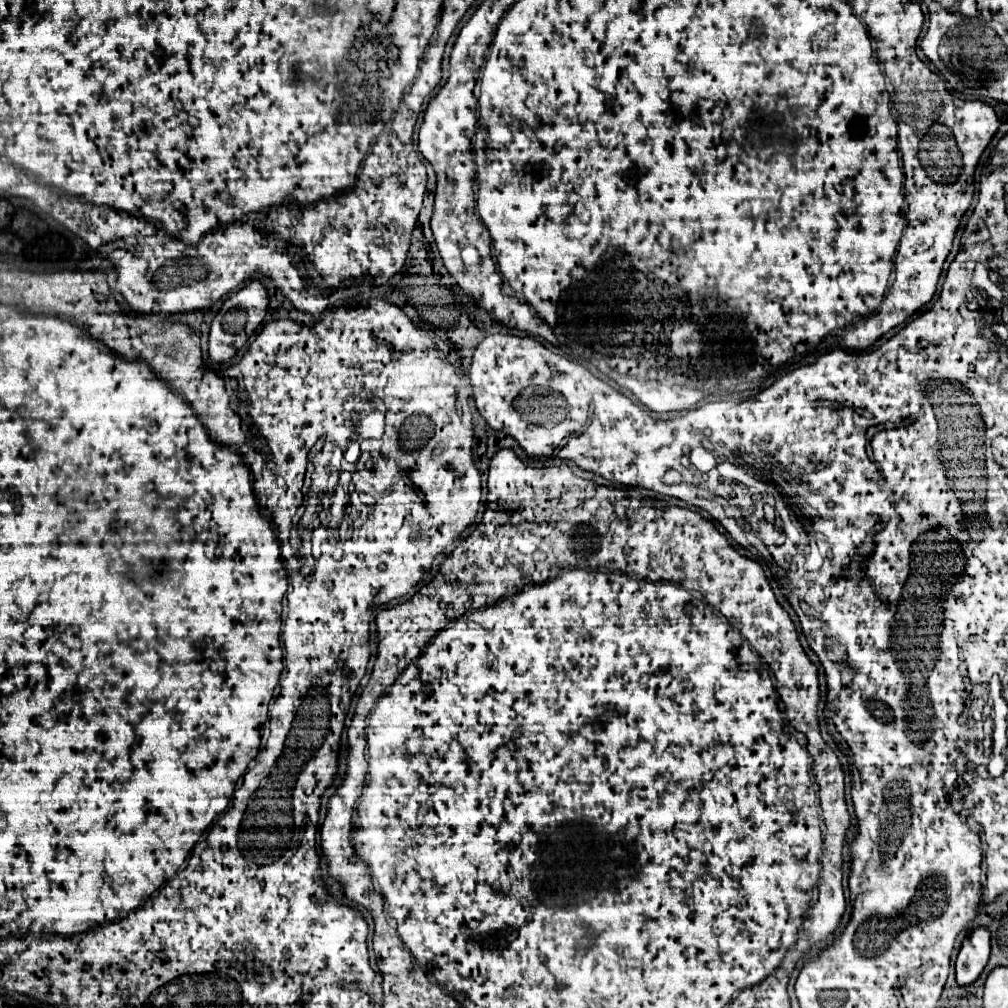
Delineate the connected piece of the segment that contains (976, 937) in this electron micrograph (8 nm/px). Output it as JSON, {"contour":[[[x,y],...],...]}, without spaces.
{"contour":[[[984,926],[974,928],[962,942],[956,958],[958,984],[972,984],[988,964],[990,956],[990,930]]]}

